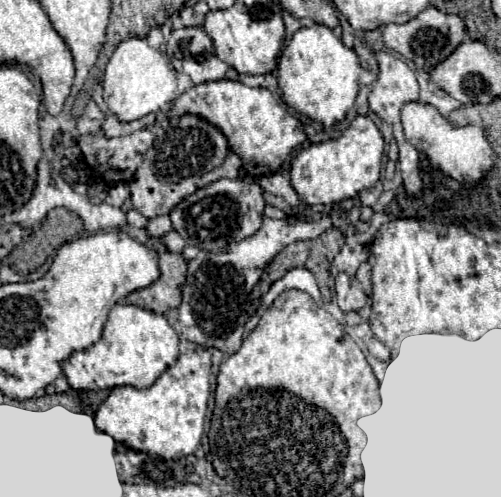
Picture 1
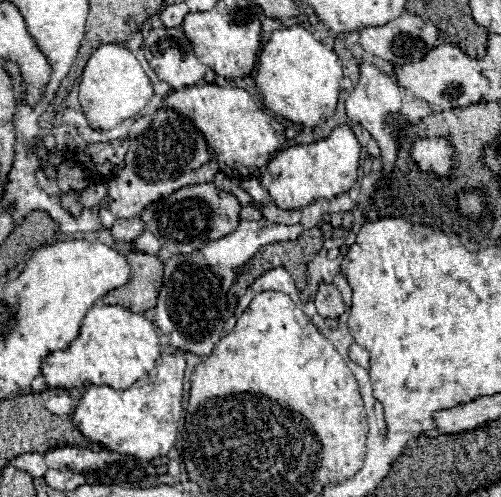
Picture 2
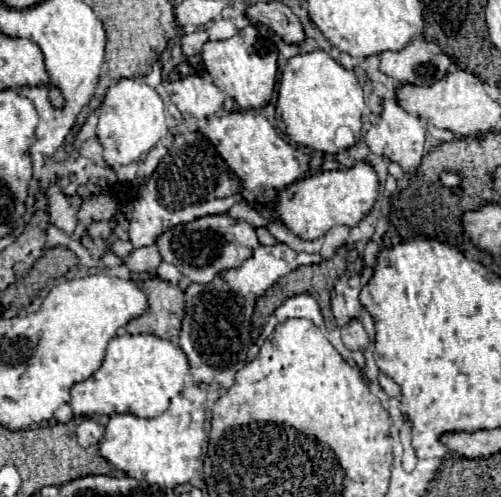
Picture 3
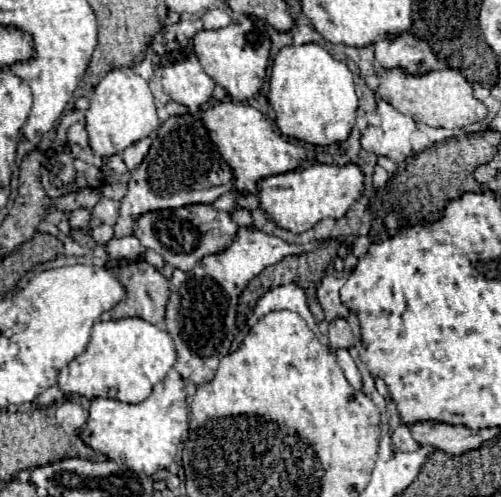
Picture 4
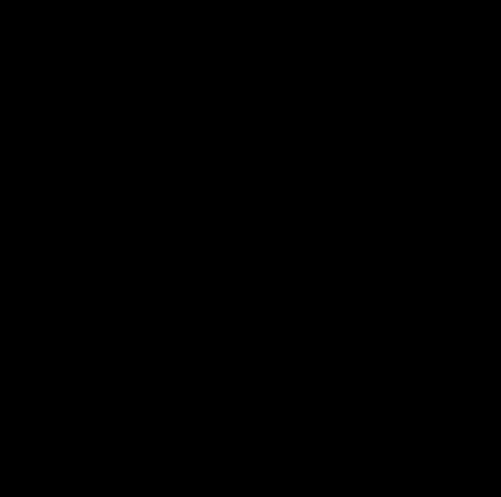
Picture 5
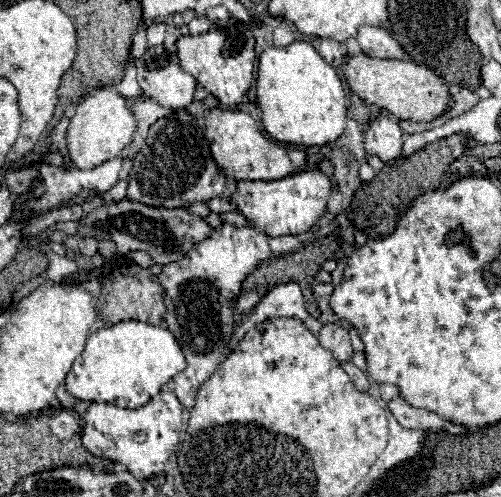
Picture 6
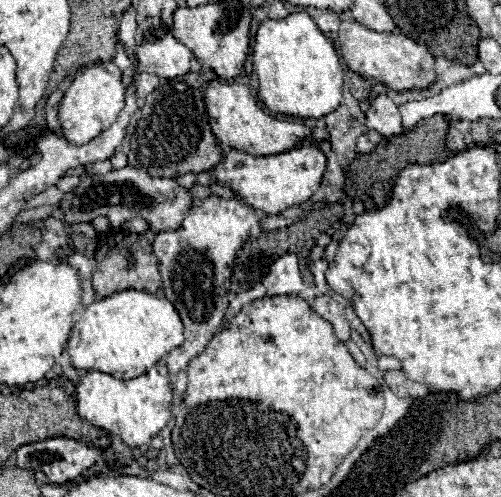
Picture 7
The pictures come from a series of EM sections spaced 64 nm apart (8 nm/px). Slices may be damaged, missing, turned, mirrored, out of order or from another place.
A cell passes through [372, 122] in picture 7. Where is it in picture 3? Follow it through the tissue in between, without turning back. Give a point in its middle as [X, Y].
[399, 137]

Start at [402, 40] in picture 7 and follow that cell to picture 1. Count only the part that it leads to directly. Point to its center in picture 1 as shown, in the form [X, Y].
[473, 74]

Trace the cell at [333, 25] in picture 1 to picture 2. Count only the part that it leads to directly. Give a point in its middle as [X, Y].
[272, 0]

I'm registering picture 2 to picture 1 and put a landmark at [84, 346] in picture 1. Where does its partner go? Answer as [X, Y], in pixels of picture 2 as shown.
[61, 347]

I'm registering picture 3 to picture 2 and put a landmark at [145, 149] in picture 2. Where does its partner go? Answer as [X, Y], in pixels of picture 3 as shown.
[167, 179]

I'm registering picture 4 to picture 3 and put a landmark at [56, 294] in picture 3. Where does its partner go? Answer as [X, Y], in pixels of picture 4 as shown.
[42, 278]

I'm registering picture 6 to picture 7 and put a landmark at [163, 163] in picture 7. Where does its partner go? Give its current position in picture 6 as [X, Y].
[166, 190]

